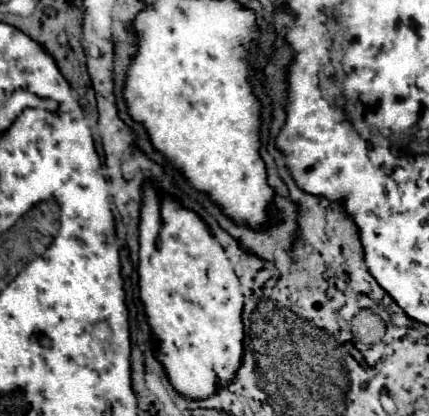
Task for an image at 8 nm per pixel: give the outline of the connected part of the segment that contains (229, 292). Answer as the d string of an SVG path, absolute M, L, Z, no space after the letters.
M146 185L142 201L138 277L146 321L152 329L152 339L158 341L156 359L162 363L172 387L186 399L206 399L208 395L220 391L220 387L228 387L240 369L244 351L244 293L240 289L240 281L236 279L224 249L214 239L206 223L196 213L182 209L174 199L162 197L152 185Z

